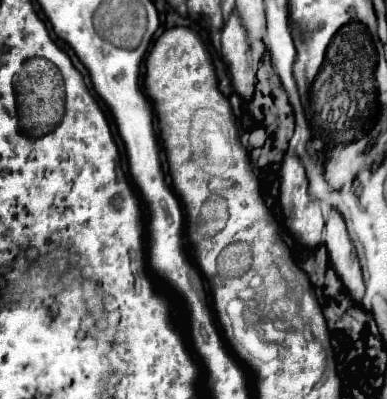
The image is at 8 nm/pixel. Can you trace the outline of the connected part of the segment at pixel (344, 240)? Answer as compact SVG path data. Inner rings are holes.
M334 207L328 211L322 239L326 243L328 257L330 257L330 263L332 263L334 271L342 279L344 287L350 291L350 297L356 303L360 303L362 301L362 291L364 291L364 281L362 281L362 273L360 273L358 255L356 255L356 249L352 245L352 239L348 235L348 231L346 231L344 217Z

